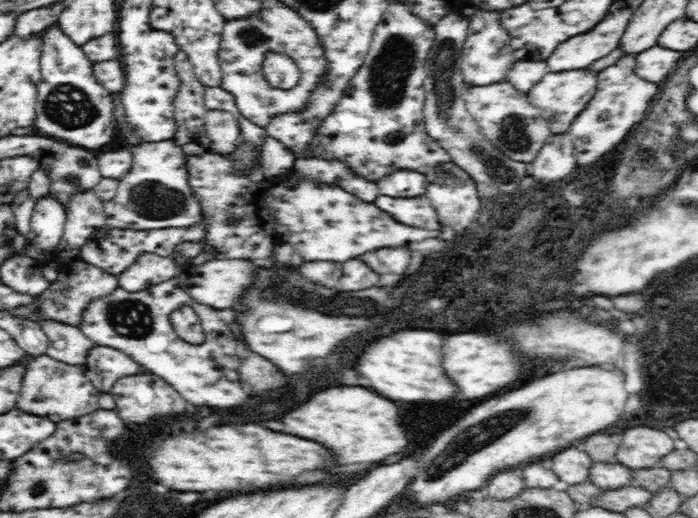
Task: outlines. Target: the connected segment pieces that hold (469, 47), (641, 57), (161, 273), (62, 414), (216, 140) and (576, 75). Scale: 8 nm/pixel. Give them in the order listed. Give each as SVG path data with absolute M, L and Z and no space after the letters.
M476 12L476 16L470 18L470 34L466 38L464 50L462 50L462 79L470 86L488 86L494 82L504 80L508 68L516 62L512 56L510 36L500 26L498 12Z
M654 46L654 48L648 48L638 54L634 73L650 82L660 82L668 74L672 74L672 70L680 58L682 58L682 52Z
M144 254L126 272L122 270L117 278L119 286L126 292L138 292L138 290L146 290L160 282L166 282L174 276L176 276L176 264L172 258Z
M47 355L34 357L22 378L16 408L20 408L22 412L38 414L40 417L46 416L52 422L62 422L90 414L100 406L98 406L98 398L92 394L94 387L84 378L84 374L86 374L84 367L70 365Z
M207 109L205 114L205 133L211 141L210 151L220 155L230 155L242 141L236 116L225 110Z
M574 70L574 72L550 72L544 76L542 82L538 82L530 92L528 98L532 105L541 110L544 120L547 122L548 133L564 134L568 132L574 118L584 110L584 106L590 102L598 88L597 72L590 70Z

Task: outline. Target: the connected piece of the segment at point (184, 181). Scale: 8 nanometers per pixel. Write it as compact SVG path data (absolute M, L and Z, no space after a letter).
M143 142L141 145L132 145L132 166L124 178L118 182L117 193L110 201L103 203L106 224L112 228L126 230L158 230L162 228L188 228L202 222L203 214L198 198L192 192L188 180L188 171L185 167L186 155L183 148L173 142Z

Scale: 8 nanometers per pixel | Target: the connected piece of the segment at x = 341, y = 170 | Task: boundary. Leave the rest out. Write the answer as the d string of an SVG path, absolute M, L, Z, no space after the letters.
M307 157L294 160L295 182L299 183L306 176L316 182L340 186L364 202L374 202L378 198L378 186L356 176L354 171L340 160L336 162Z

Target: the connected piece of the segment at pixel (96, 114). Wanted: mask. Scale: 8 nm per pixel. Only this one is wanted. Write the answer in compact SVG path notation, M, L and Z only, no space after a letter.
M58 23L45 28L44 38L40 60L43 85L37 92L33 124L37 134L82 148L102 148L114 136L116 120L112 93L98 83L93 62L62 32Z

